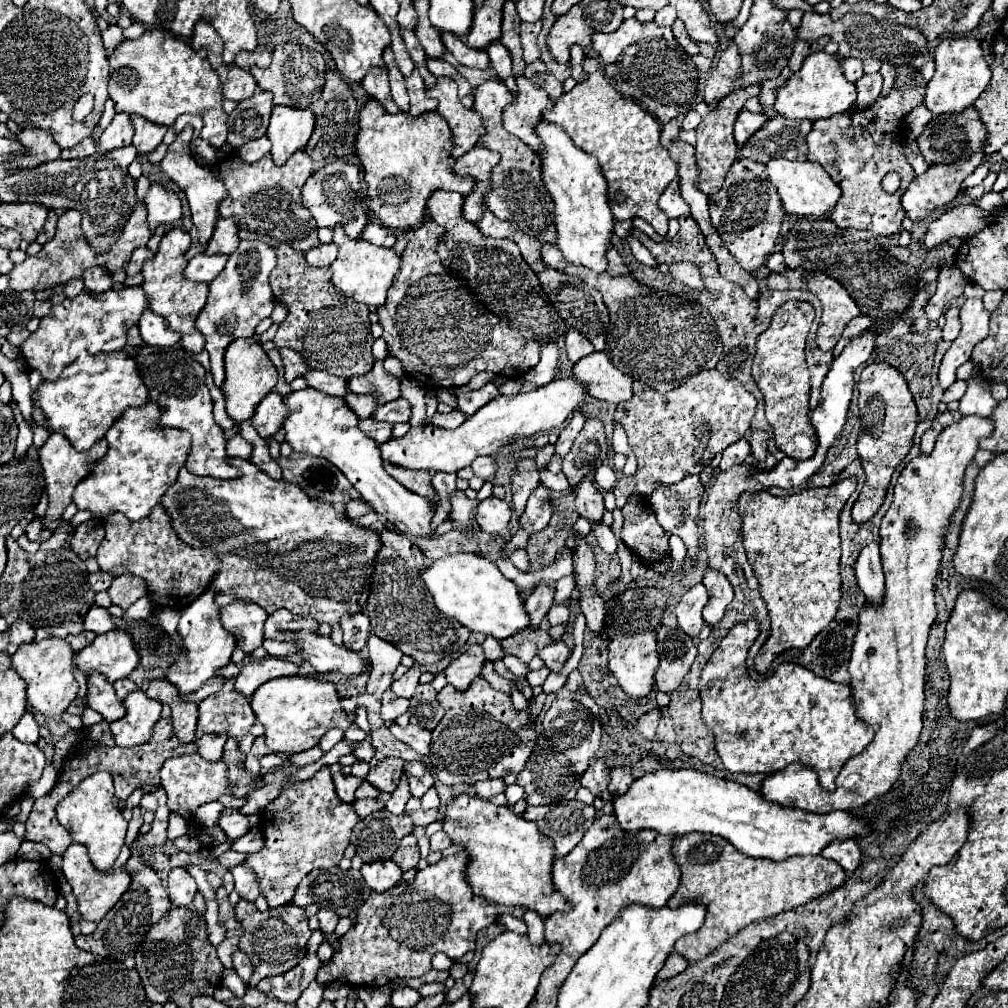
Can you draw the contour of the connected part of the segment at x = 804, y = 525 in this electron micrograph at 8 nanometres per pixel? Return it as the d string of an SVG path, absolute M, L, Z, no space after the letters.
M846 477L830 487L804 489L796 495L774 497L768 491L760 493L744 493L738 499L738 515L740 515L740 539L746 547L746 555L754 577L760 585L760 597L766 603L770 615L770 635L754 659L754 667L760 675L764 675L772 663L772 659L788 649L808 647L810 641L834 619L838 601L840 601L840 537L838 537L838 515L848 497L856 489L856 477Z

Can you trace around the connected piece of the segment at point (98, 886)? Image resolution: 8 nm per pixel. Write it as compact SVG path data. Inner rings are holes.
M72 843L64 855L62 855L62 873L66 877L66 881L72 887L72 895L78 901L78 913L82 919L88 921L98 921L102 919L114 905L116 901L122 897L122 893L128 889L130 885L130 875L124 869L116 869L114 873L106 875L106 873L98 873L96 869L92 871L92 863L88 859L88 851L84 845L80 843Z

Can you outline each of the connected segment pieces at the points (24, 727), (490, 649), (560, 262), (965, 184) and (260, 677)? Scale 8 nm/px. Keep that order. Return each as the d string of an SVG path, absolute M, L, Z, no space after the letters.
M26 711L18 723L12 729L12 735L22 741L22 743L38 743L40 735L38 735L38 723L34 721L34 715L30 711Z
M486 637L486 641L482 643L482 649L484 649L484 655L488 661L498 661L504 657L504 651L502 651L498 639L494 639L494 637Z
M552 243L542 245L542 259L544 259L544 263L548 263L550 267L554 267L558 271L572 273L572 269L568 269L568 263L562 259L562 251L558 251L558 247Z
M983 161L977 169L969 175L961 184L961 189L967 189L979 185L990 172L990 162Z
M266 657L254 663L242 665L240 675L234 679L234 689L242 693L244 697L252 697L252 693L268 679L296 675L296 673L298 673L298 665L294 665L292 661L278 659L278 657Z

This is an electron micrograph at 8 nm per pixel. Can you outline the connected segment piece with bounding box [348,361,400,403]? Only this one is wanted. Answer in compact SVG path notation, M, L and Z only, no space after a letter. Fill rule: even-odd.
M376 361L370 375L360 375L354 379L348 379L348 389L352 393L362 395L374 395L378 403L388 403L392 399L400 397L400 383L394 375L386 373L382 367L382 361Z

